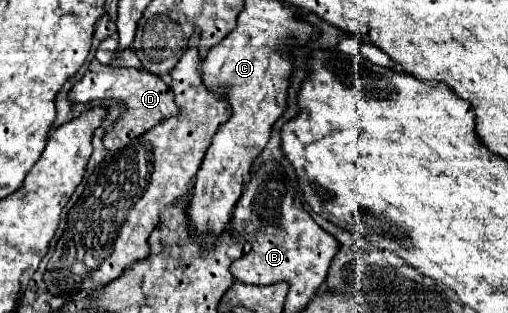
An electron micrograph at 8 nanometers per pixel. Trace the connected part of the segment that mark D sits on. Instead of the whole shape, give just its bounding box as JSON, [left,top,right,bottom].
[69,60,181,152]

